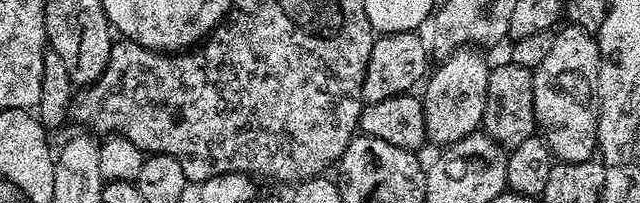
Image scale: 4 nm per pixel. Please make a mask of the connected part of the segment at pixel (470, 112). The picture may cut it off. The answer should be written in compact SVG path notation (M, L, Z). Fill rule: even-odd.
M458 48L452 51L446 57L449 59L437 71L434 69L424 83L425 94L422 93L420 99L425 117L425 136L437 148L449 147L469 134L478 133L485 111L491 69L490 63L485 63L481 54L484 53L477 48Z

